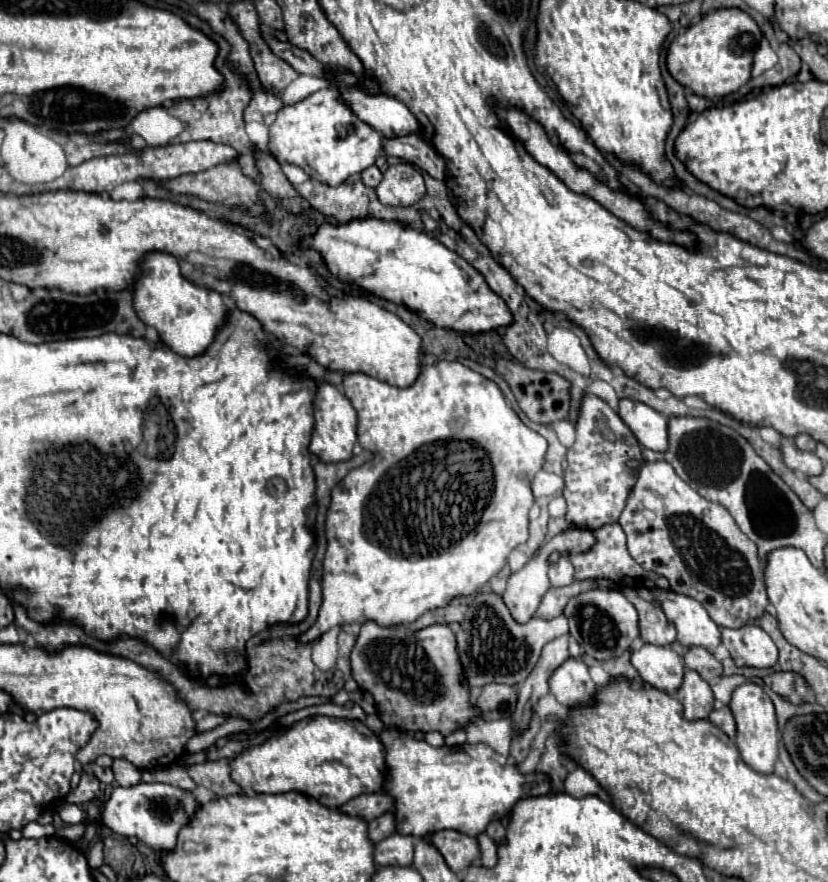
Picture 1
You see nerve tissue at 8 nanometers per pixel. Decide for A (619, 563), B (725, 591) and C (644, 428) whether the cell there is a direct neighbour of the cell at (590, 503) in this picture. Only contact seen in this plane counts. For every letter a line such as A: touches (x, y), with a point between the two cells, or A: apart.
A: touches (606, 524)
B: touches (629, 493)
C: touches (629, 429)

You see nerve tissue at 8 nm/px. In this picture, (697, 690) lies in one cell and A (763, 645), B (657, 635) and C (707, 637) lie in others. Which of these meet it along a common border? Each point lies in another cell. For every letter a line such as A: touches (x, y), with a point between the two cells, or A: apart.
A: apart
B: apart
C: apart

